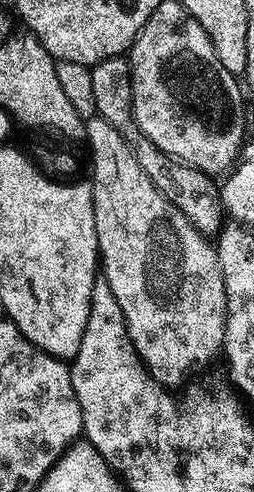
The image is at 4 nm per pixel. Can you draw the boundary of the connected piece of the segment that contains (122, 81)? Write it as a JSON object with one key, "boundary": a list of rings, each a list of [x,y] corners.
{"boundary":[[[117,55],[94,64],[90,68],[90,72],[92,73],[92,89],[96,96],[98,115],[104,121],[108,121],[108,125],[112,125],[112,129],[116,129],[116,133],[120,133],[124,137],[124,141],[132,149],[136,161],[140,161],[140,169],[144,169],[144,173],[148,173],[152,185],[156,185],[156,189],[160,189],[160,193],[164,197],[168,197],[168,201],[172,201],[172,205],[176,205],[180,209],[180,213],[184,213],[184,217],[188,217],[202,235],[207,237],[217,236],[224,226],[224,212],[220,202],[219,184],[211,176],[203,174],[202,171],[197,171],[194,167],[189,167],[186,163],[180,163],[172,156],[166,155],[156,145],[152,145],[152,141],[148,141],[148,137],[144,137],[144,133],[138,128],[138,123],[134,120],[129,62],[123,56]]]}

